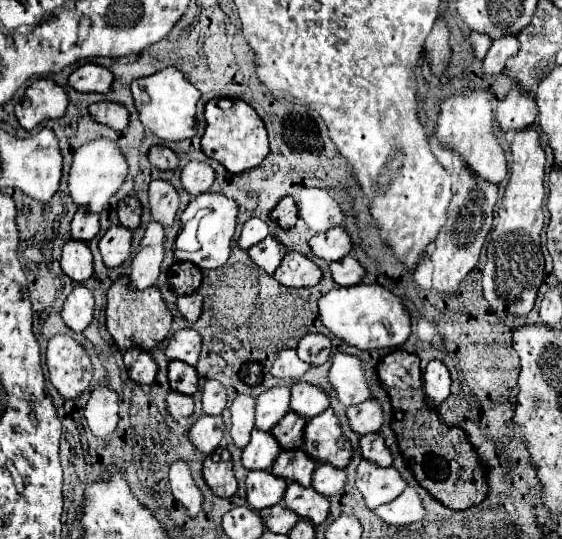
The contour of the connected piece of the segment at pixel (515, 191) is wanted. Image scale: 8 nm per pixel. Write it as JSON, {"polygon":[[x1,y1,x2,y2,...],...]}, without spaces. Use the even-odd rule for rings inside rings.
{"polygon":[[538,124,522,128,512,140,512,164,510,180,504,190,502,204,498,208,498,226,488,242,488,262,484,266,482,288,484,298,498,316,526,316,544,278,544,254,540,250,540,232,544,228,542,204,546,198,544,172,546,172,546,150,542,146]]}

